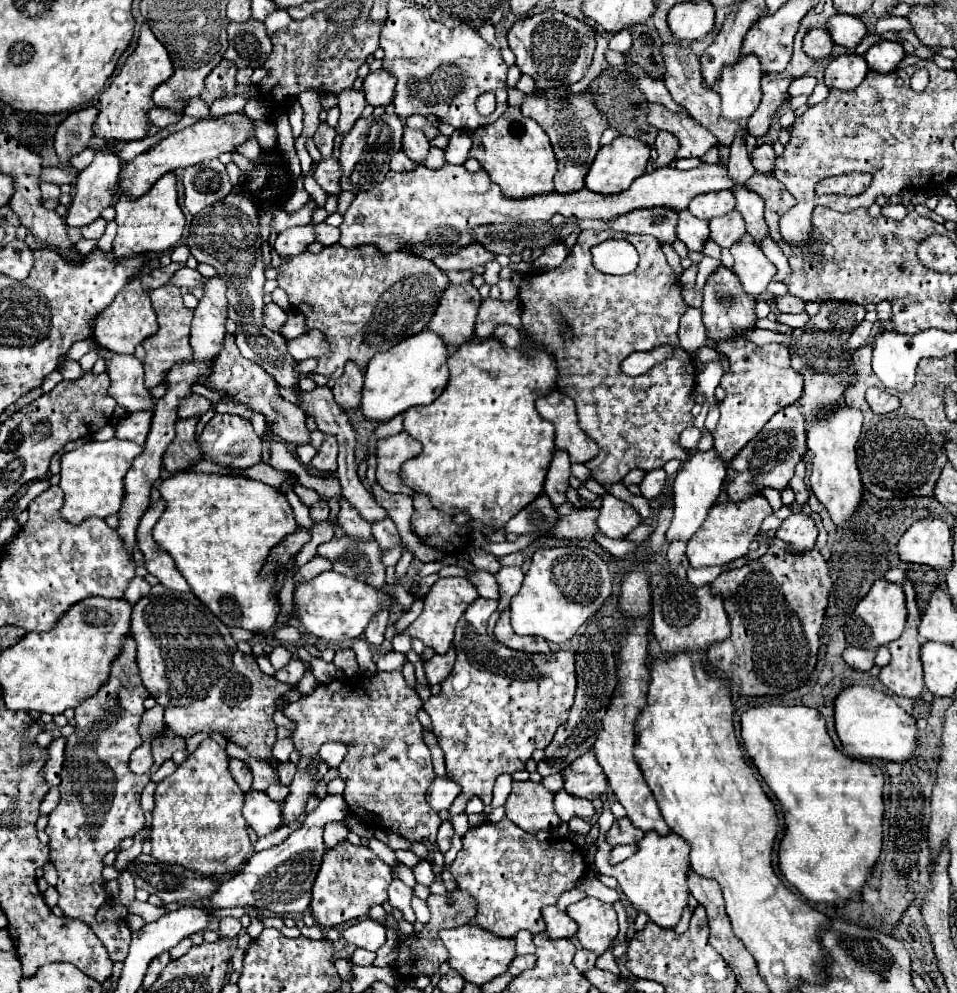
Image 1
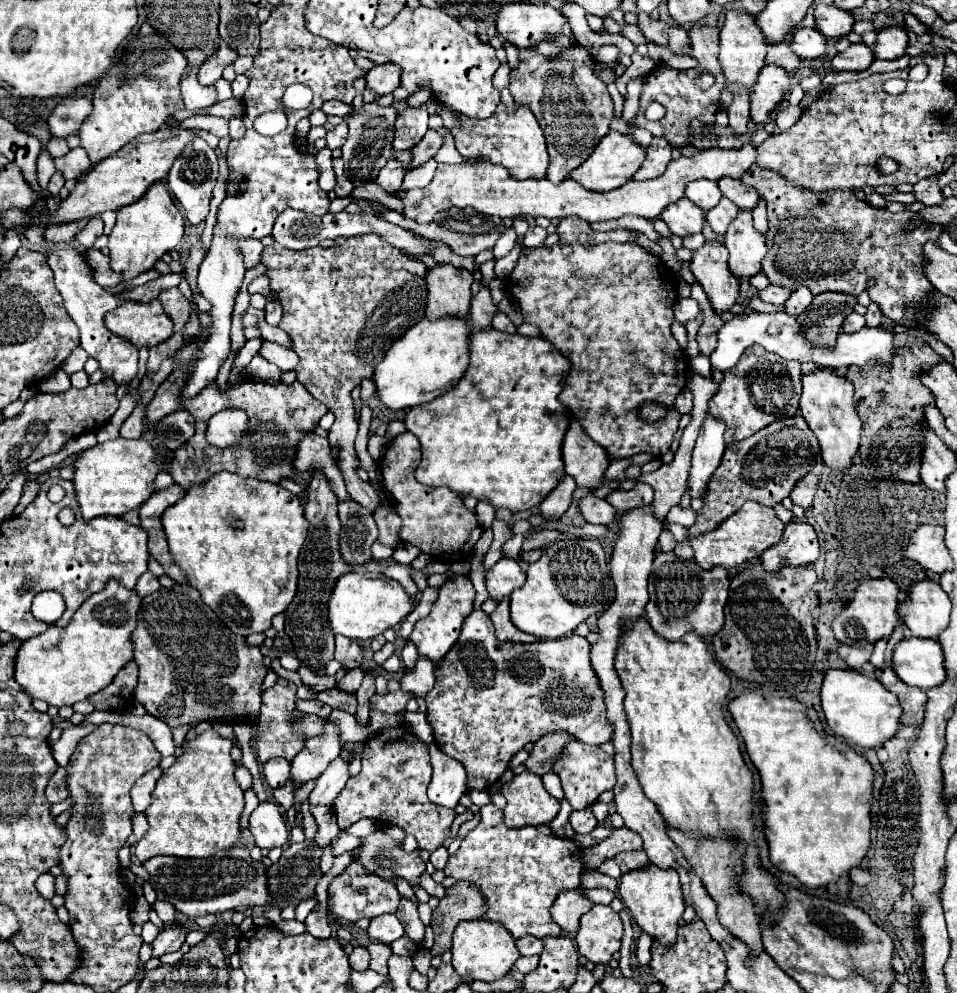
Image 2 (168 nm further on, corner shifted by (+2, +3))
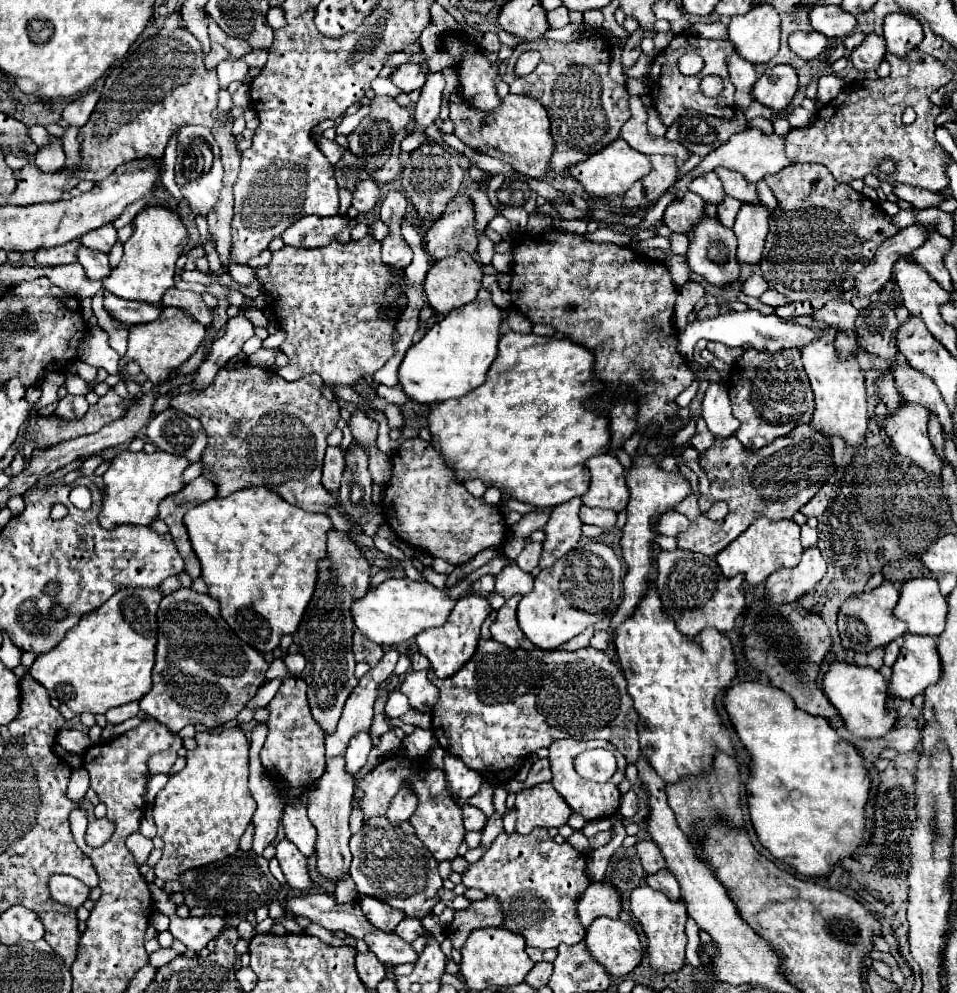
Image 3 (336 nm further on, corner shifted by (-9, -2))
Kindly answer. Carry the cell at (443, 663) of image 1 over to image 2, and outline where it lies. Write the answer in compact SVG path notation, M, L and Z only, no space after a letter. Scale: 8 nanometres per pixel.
M420 658L412 670L404 670L400 678L400 688L410 692L416 698L424 698L434 686L434 664L426 658Z

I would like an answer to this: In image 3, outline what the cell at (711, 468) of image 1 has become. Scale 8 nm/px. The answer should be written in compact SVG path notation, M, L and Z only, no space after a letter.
M725 381L723 385L711 385L707 389L703 397L703 419L707 423L707 429L713 433L717 441L723 441L737 431L739 421L731 415Z

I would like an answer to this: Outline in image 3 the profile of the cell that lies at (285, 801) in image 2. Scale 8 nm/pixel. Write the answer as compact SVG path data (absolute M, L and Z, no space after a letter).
M287 805L285 813L283 813L283 827L285 827L285 835L291 843L297 845L297 849L303 855L311 855L315 851L315 841L317 841L317 833L315 827L311 825L309 817L307 817L307 809L303 805Z

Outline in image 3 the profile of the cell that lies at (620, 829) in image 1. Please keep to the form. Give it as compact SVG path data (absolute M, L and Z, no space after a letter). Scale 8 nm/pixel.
M647 839L637 841L635 853L637 853L637 857L639 857L639 861L641 861L641 865L647 873L655 873L655 871L665 867L665 859L663 859L663 855L659 853L659 847L653 841L647 841Z

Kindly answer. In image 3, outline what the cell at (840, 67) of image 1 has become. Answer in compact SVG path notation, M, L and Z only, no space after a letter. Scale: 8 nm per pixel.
M869 33L865 41L853 49L851 63L857 71L867 73L867 71L877 71L883 57L885 57L885 39L875 33Z

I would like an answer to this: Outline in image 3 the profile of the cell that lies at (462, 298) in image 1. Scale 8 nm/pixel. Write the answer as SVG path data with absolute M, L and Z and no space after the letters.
M457 253L455 257L445 257L431 265L431 269L427 271L427 279L425 279L425 297L429 305L433 307L435 315L441 319L445 317L447 311L453 311L461 305L475 301L477 291L481 289L481 279L483 279L483 271L479 263L475 261L475 257L467 257L467 253Z

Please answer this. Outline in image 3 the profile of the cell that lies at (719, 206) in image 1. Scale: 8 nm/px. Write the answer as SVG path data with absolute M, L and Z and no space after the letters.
M707 173L703 177L697 177L693 181L693 193L697 193L699 197L703 197L705 203L713 203L713 205L719 205L723 201L723 185L719 181L719 177L715 173Z

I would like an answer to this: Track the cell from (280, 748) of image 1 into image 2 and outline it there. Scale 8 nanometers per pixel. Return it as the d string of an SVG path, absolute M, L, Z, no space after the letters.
M278 678L274 686L262 694L262 708L260 708L260 722L254 736L254 750L262 764L272 758L286 758L288 762L304 748L306 740L300 740L296 732L292 732L292 712L298 710L296 706L296 684L284 678Z

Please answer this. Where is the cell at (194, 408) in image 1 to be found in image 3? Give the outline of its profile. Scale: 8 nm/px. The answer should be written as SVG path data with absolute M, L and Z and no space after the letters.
M173 407L149 421L147 439L161 451L183 455L189 463L197 463L207 445L207 433L201 421Z

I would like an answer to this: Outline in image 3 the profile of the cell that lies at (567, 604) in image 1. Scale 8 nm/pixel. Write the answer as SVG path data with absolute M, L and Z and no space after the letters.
M587 541L571 549L553 567L535 577L535 589L519 601L519 627L539 649L557 649L591 625L607 619L621 603L621 563L613 549L599 541Z

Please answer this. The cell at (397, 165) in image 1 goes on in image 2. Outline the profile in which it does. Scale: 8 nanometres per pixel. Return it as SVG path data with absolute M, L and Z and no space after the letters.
M390 158L388 160L388 164L380 170L380 174L378 174L378 178L374 180L382 190L386 190L388 194L394 194L398 188L400 188L400 184L402 184L402 180L404 180L404 168L402 168L402 162L398 162L398 160L394 160L394 158Z

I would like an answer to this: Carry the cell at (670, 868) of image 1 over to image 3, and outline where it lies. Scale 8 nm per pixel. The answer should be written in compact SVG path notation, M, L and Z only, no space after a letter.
M639 885L633 889L629 897L629 909L635 915L635 919L641 923L645 935L649 937L647 953L649 961L655 971L659 973L673 973L679 971L681 965L685 963L685 945L687 945L687 935L685 935L685 923L687 923L687 909L683 901L671 901L667 895L651 889L649 885Z

